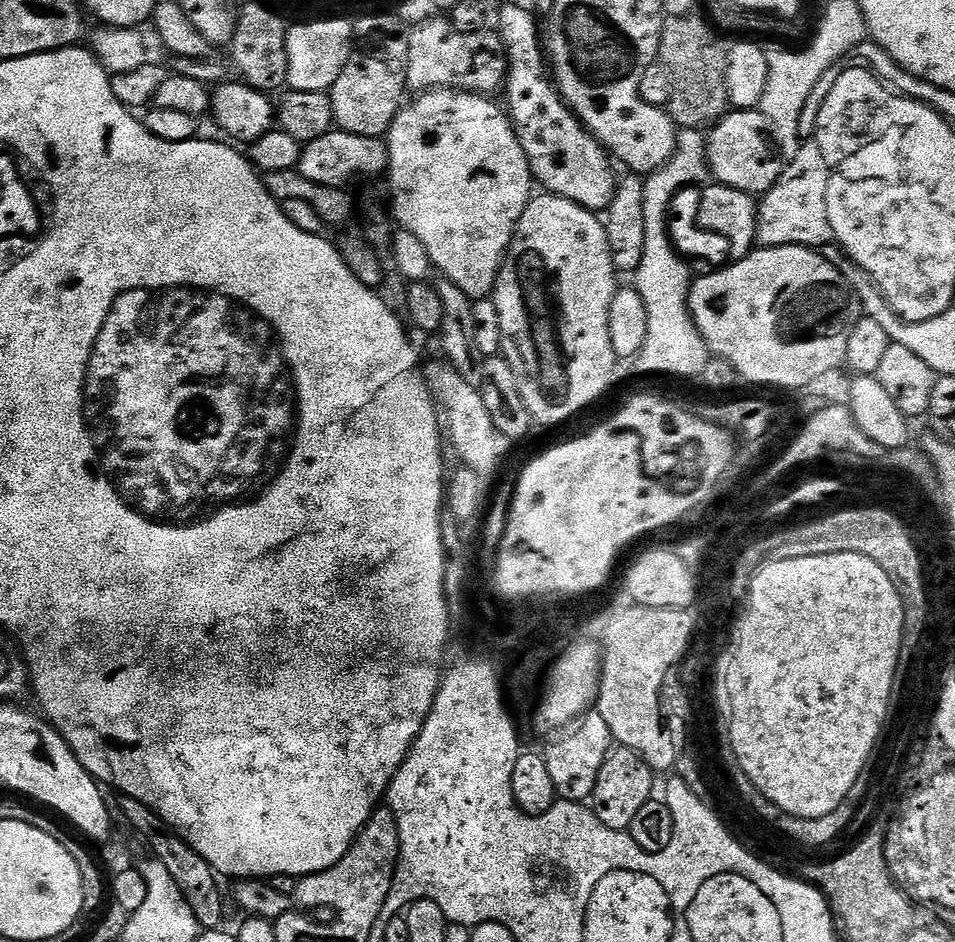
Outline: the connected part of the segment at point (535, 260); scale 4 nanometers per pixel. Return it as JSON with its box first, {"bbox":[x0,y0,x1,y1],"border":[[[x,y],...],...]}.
{"bbox":[492,194,619,425],"border":[[[551,194],[533,195],[532,201],[526,206],[522,214],[516,233],[512,237],[511,246],[500,265],[500,273],[495,282],[495,290],[492,299],[498,307],[499,321],[502,327],[501,355],[514,371],[515,380],[518,382],[519,393],[524,396],[528,411],[532,413],[532,419],[537,425],[560,424],[571,416],[576,416],[587,404],[592,404],[612,384],[612,375],[616,372],[616,364],[619,357],[610,341],[609,314],[610,306],[618,291],[618,273],[613,265],[613,255],[610,254],[610,242],[601,217],[597,213],[589,212],[588,209],[570,202],[565,196],[553,196]]]}

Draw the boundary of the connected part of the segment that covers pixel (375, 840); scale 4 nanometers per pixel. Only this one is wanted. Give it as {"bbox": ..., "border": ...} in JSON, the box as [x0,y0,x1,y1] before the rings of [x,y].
{"bbox":[295,807,399,914],"border":[[[377,807],[368,824],[352,843],[352,849],[332,868],[317,872],[315,876],[303,877],[296,885],[295,899],[309,904],[312,910],[332,908],[336,914],[350,911],[352,900],[365,900],[365,910],[375,913],[378,908],[377,902],[382,902],[390,894],[392,879],[396,877],[396,863],[399,860],[398,818],[391,808]]]}

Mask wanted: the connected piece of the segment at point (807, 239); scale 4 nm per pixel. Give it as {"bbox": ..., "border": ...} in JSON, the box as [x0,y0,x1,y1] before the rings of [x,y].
{"bbox":[756,140,835,250],"border":[[[814,140],[803,141],[799,151],[785,167],[779,182],[765,193],[758,206],[756,239],[761,247],[798,245],[814,250],[835,241],[827,213],[826,198],[832,190],[832,171]]]}

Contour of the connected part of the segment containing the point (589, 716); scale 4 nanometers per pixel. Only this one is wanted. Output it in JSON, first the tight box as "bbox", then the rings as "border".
{"bbox":[542,710,614,802],"border":[[[589,710],[556,738],[548,749],[543,749],[542,755],[550,770],[550,779],[554,781],[557,797],[577,802],[591,801],[594,786],[598,782],[598,770],[602,770],[602,762],[606,762],[606,758],[614,751],[614,741],[610,726],[606,726],[606,718],[602,718],[599,710]]]}

